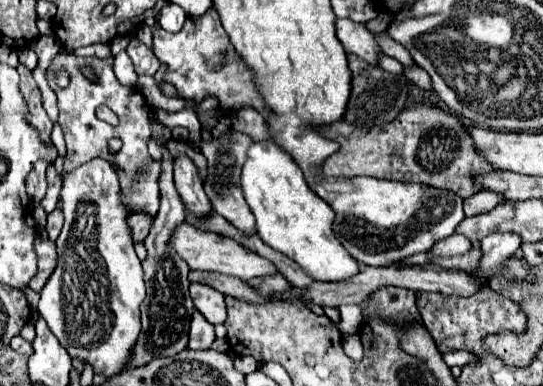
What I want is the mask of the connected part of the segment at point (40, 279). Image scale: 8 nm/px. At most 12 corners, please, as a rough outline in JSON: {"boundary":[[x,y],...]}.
{"boundary":[[37,237],[37,273],[29,287],[41,293],[57,265],[53,241]]}

